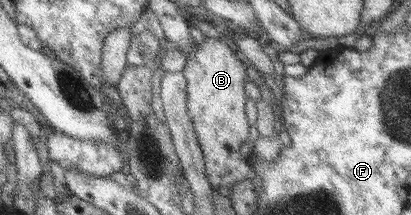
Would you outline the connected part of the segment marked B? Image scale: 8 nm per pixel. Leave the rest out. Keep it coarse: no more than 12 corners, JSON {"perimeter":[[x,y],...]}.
{"perimeter":[[195,27],[180,70],[210,186],[252,177],[252,69]]}

